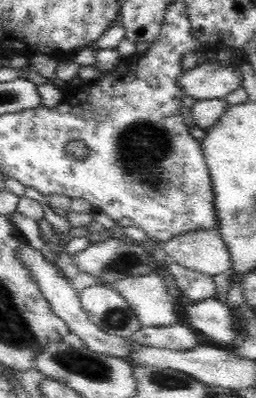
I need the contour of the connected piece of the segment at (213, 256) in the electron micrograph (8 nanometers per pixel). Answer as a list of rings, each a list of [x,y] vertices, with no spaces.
[[[196,229],[176,235],[165,243],[163,250],[182,267],[204,275],[231,272],[228,247],[217,230]]]

